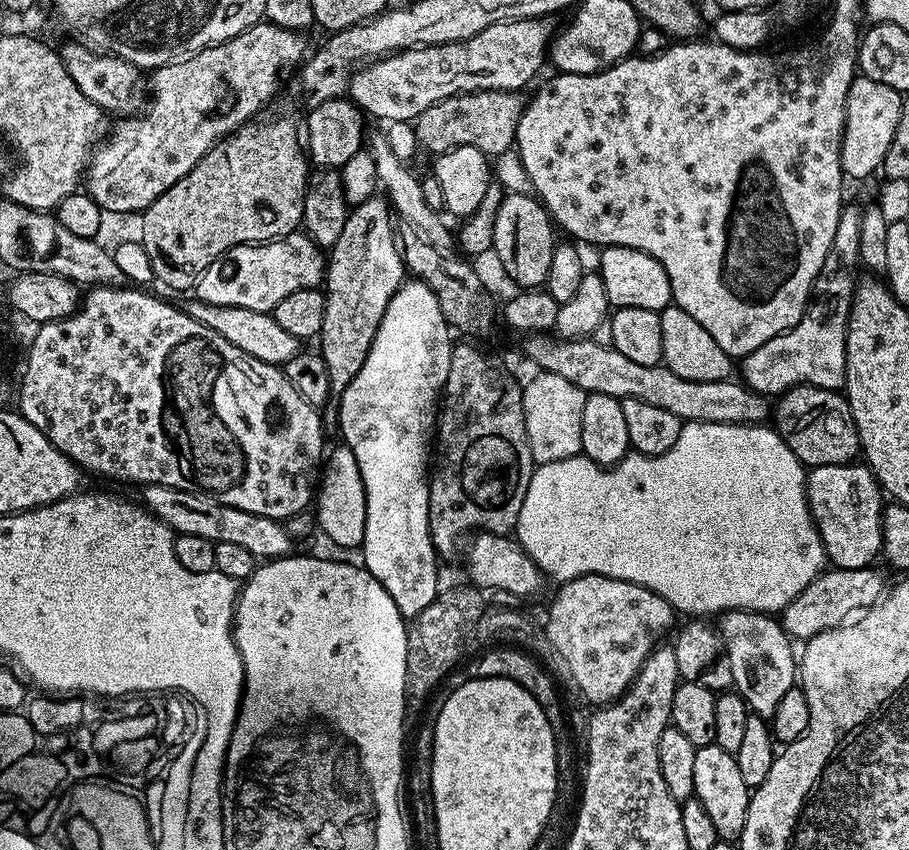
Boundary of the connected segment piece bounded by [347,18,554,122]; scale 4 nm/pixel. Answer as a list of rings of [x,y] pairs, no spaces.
[[[544,18],[506,20],[503,24],[486,26],[486,30],[465,40],[449,44],[425,44],[419,48],[408,48],[404,52],[394,52],[391,56],[382,56],[378,60],[357,67],[351,73],[347,95],[352,103],[369,117],[377,116],[382,122],[393,120],[412,122],[426,110],[430,110],[434,102],[442,102],[442,98],[457,96],[459,92],[524,90],[524,87],[539,74],[540,67],[546,64],[546,57],[550,52],[550,41],[554,36],[554,31],[552,32],[548,23],[549,21]]]

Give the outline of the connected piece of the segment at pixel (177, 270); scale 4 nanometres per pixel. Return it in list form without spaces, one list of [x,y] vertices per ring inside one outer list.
[[[272,116],[269,120],[260,120],[253,118],[247,123],[241,125],[230,136],[224,137],[223,140],[209,150],[209,152],[198,161],[194,170],[186,174],[170,190],[166,190],[155,200],[150,207],[145,208],[140,220],[140,233],[138,239],[144,245],[148,261],[152,267],[152,275],[158,281],[161,280],[168,288],[188,288],[191,289],[199,280],[200,275],[206,271],[209,266],[217,263],[221,258],[220,255],[231,253],[233,248],[239,244],[258,244],[269,240],[278,240],[282,236],[288,236],[291,232],[297,231],[301,227],[304,219],[304,193],[308,190],[308,181],[310,179],[310,157],[306,151],[305,141],[302,139],[302,128],[296,125],[296,120],[292,116]]]

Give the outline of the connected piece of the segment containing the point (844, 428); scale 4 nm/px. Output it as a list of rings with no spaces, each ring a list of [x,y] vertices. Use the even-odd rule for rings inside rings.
[[[800,384],[783,393],[774,404],[776,433],[790,446],[800,463],[809,469],[831,464],[850,464],[861,455],[856,423],[847,399],[831,388]],[[777,403],[777,404],[776,404]]]

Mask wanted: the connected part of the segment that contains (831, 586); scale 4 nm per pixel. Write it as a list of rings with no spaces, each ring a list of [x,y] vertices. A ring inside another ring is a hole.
[[[876,566],[858,570],[838,567],[825,570],[814,578],[814,582],[810,582],[810,586],[806,586],[806,590],[802,590],[802,594],[798,594],[798,598],[794,598],[794,602],[784,607],[782,613],[784,631],[797,641],[807,642],[812,636],[851,621],[857,614],[863,613],[880,601],[885,592],[884,576]]]

